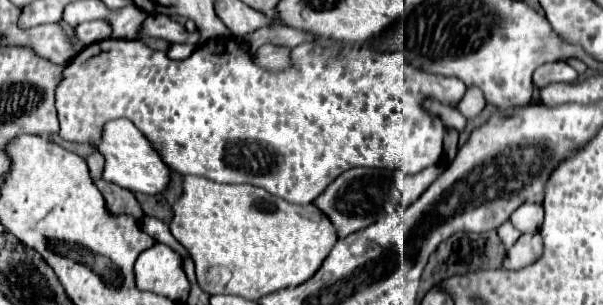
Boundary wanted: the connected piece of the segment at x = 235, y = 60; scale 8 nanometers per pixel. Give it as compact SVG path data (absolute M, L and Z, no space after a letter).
M234 36L224 38L222 50L220 50L220 42L216 42L216 40L206 42L200 48L196 48L194 54L186 60L172 60L172 58L168 58L168 54L164 54L160 50L152 50L150 46L146 46L140 40L108 38L102 42L90 44L70 60L70 64L62 72L60 82L56 84L56 110L58 110L58 118L60 118L60 138L68 140L68 142L78 142L78 144L92 144L98 148L98 132L102 130L102 126L110 120L116 120L116 118L128 118L136 124L136 128L140 132L146 134L146 138L150 142L154 142L154 146L160 150L160 154L164 154L164 162L172 170L176 170L180 174L204 176L208 180L222 182L222 184L260 186L266 192L270 192L272 196L278 196L278 198L282 198L290 204L298 204L298 206L314 204L314 198L318 198L318 194L322 194L322 190L326 190L326 186L330 182L334 182L334 178L338 178L338 174L342 174L354 166L390 168L390 170L402 170L406 174L418 174L426 166L440 162L440 158L444 154L444 146L442 146L444 122L440 120L438 114L432 114L430 110L426 110L424 102L426 102L426 98L434 98L444 106L458 104L466 92L466 86L458 78L434 76L424 70L418 70L404 60L402 52L378 54L368 48L364 48L364 50L360 48L360 50L344 50L344 54L342 54L342 52L334 52L330 48L320 46L318 42L308 42L308 44L300 44L300 46L292 48L292 60L294 60L294 66L286 72L278 72L278 74L266 72L252 62L252 56L248 52L240 50L240 44Z

